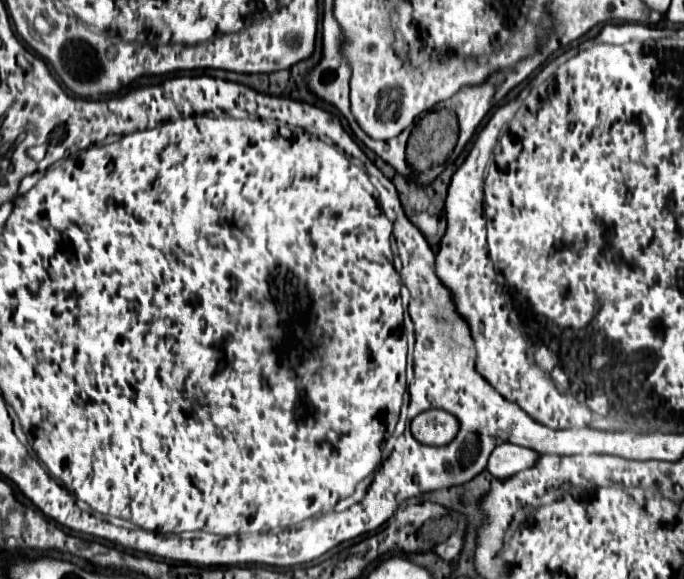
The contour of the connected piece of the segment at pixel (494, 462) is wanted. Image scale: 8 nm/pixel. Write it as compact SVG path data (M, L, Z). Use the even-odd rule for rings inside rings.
M500 444L496 446L496 456L490 456L488 460L488 472L494 478L510 478L518 474L520 470L532 468L538 460L538 454L534 450L512 446L512 444Z

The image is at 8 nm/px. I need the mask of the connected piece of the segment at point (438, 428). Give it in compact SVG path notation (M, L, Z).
M426 410L412 420L412 434L428 446L444 446L458 434L458 420L446 410Z

